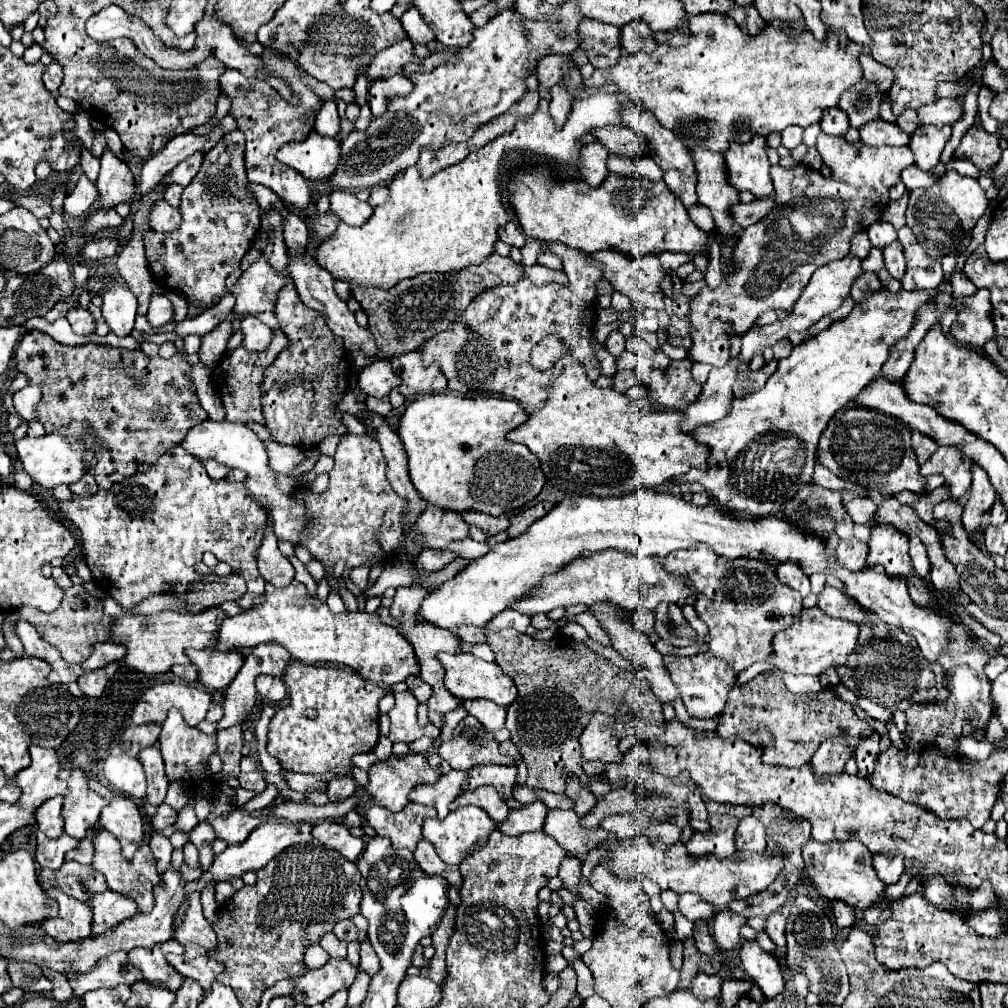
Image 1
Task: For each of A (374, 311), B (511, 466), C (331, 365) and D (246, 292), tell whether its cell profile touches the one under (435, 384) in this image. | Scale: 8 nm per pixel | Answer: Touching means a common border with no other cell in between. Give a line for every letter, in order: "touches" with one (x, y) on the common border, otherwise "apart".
A: touches (402, 353)
B: touches (430, 393)
C: apart
D: apart

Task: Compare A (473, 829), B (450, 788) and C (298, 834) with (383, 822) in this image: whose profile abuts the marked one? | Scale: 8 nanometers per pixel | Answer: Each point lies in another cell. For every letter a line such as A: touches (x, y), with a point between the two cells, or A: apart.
A: touches (423, 824)
B: touches (426, 805)
C: apart

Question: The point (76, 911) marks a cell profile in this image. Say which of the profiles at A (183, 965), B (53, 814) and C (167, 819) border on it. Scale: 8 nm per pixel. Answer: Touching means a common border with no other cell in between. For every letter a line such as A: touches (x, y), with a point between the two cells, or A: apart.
A: apart
B: apart
C: apart

